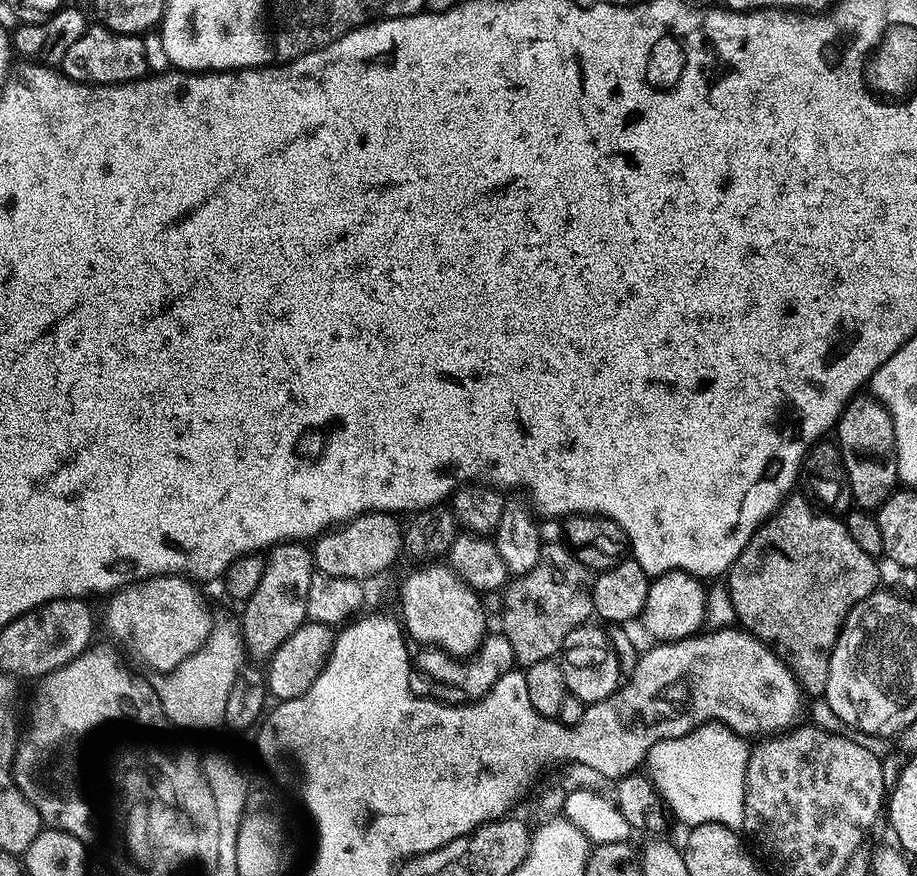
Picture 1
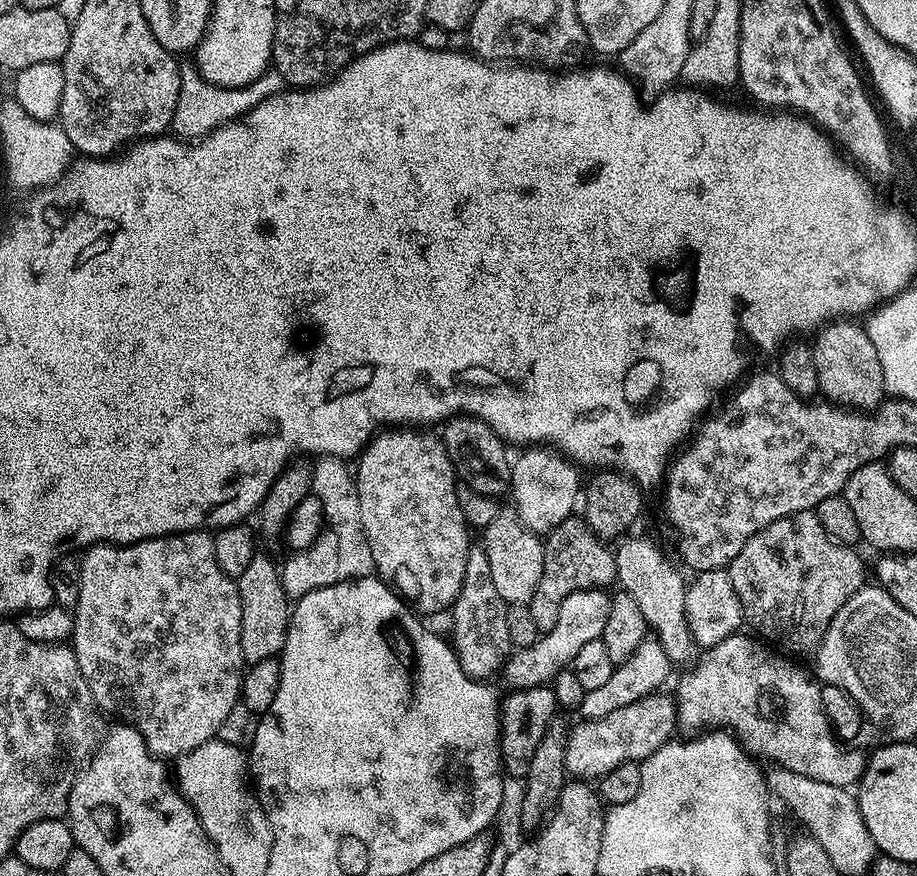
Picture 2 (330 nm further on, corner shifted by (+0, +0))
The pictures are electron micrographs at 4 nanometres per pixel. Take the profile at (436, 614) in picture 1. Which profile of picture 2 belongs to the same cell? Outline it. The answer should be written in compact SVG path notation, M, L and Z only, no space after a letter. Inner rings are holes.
M396 426L391 430L377 431L365 444L364 451L359 453L360 465L356 464L354 471L361 502L361 521L364 523L370 550L373 551L375 571L413 609L421 613L447 613L462 590L470 547L470 529L458 506L456 467L444 449L443 439L436 437L435 440L428 432L431 431L417 430L412 426Z

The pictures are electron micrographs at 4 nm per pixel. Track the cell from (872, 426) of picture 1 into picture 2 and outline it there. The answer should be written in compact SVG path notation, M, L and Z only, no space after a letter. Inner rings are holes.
M841 318L824 325L815 333L816 344L812 348L814 366L818 370L819 391L825 392L829 401L841 406L851 406L856 410L875 410L885 399L884 379L882 378L882 362L878 362L878 350L874 350L874 342L870 342L868 329L863 323L852 318Z

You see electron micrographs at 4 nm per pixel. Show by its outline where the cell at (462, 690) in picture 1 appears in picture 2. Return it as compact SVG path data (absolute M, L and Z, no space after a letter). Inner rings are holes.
M482 546L469 547L462 590L450 609L450 617L452 616L450 643L456 650L460 668L471 680L484 682L492 678L488 676L494 675L495 672L497 675L513 651L509 627L506 626L507 608L508 605L494 586L486 550Z

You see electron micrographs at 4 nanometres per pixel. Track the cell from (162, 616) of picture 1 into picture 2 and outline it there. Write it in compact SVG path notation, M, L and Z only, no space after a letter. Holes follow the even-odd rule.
M207 531L177 532L170 536L156 536L153 540L140 540L136 544L113 546L108 542L93 544L87 549L84 561L78 564L76 590L76 621L72 627L70 647L78 658L78 670L90 686L90 694L96 700L101 713L116 716L117 721L131 724L144 736L148 751L161 758L179 758L193 752L207 740L217 735L226 714L240 700L240 683L244 681L246 661L242 654L242 602L236 589L236 580L227 576L214 558L214 542Z

